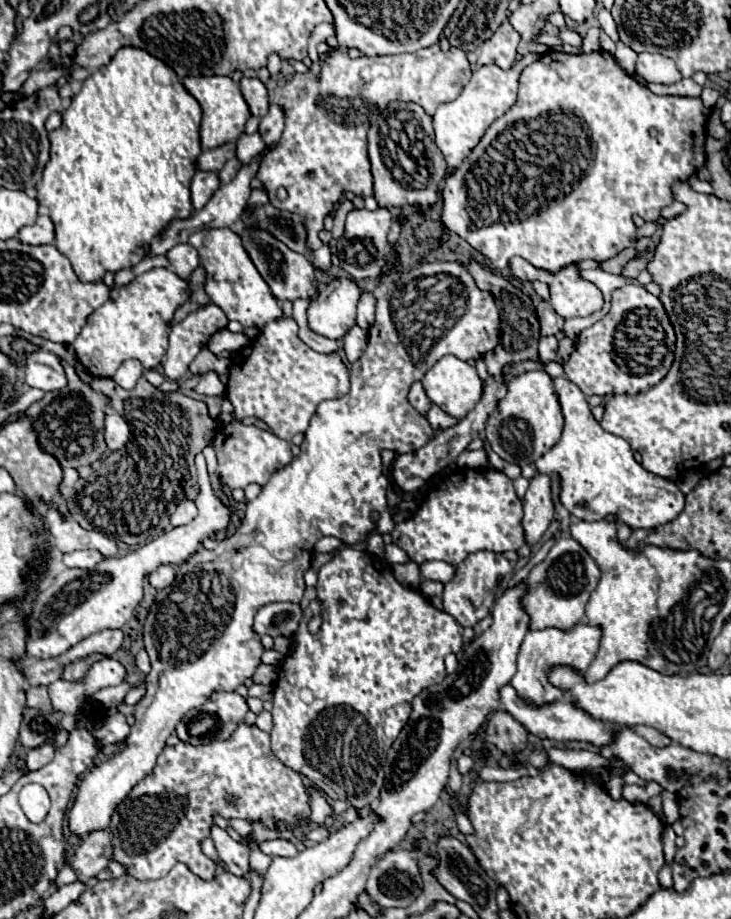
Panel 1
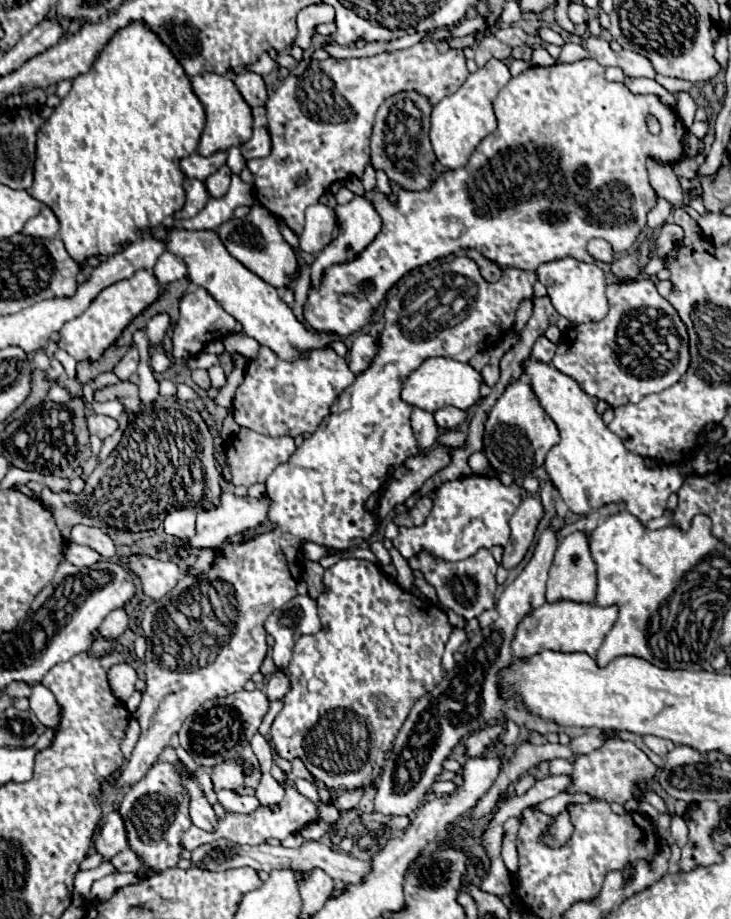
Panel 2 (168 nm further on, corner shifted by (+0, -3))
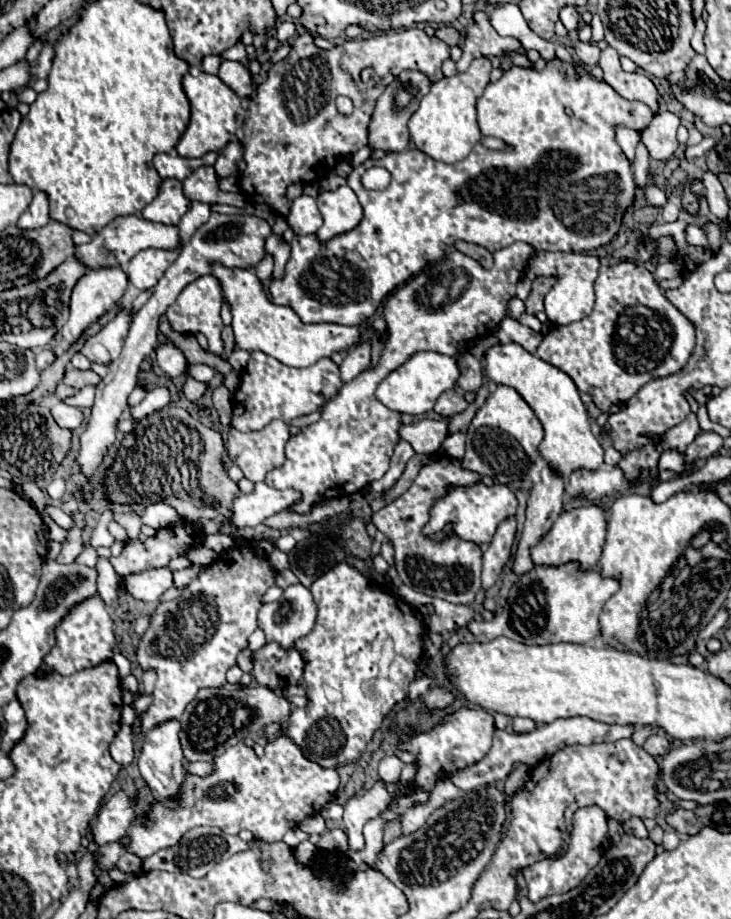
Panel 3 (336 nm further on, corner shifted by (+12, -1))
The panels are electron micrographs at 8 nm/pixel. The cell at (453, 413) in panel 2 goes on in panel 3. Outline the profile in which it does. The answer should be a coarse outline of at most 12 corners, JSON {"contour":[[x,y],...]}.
{"contour":[[457,390],[439,396],[435,412],[451,418],[467,408],[467,400]]}

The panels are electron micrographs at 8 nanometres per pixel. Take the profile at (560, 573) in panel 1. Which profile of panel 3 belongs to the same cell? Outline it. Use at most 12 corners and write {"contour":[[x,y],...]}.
{"contour":[[567,510],[529,550],[537,564],[599,564],[607,512]]}

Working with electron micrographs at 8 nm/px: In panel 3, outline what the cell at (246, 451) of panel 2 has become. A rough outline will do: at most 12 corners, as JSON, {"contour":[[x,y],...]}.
{"contour":[[289,426],[229,432],[229,458],[251,482],[283,466]]}

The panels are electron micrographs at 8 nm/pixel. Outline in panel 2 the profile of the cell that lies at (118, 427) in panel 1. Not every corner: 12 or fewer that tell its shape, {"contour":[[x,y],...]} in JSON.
{"contour":[[99,414],[87,416],[91,434],[101,440],[113,436],[119,422]]}

